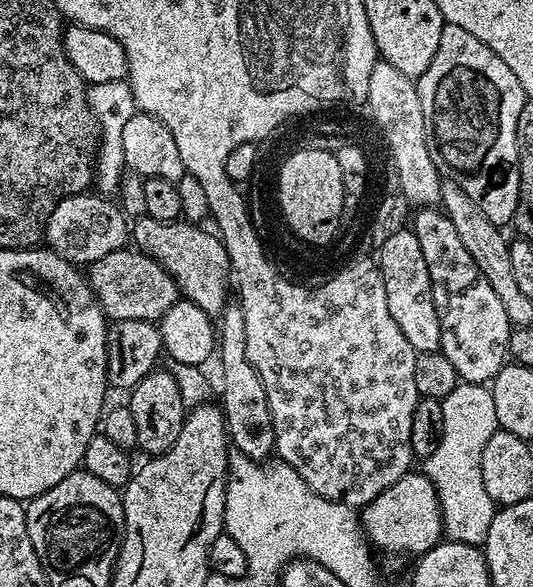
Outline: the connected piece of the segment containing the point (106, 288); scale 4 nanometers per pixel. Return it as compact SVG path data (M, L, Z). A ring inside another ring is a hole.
M121 249L106 253L106 257L98 257L98 261L87 264L86 278L98 305L112 321L159 321L178 298L176 282L170 273L166 273L164 266L135 249Z

